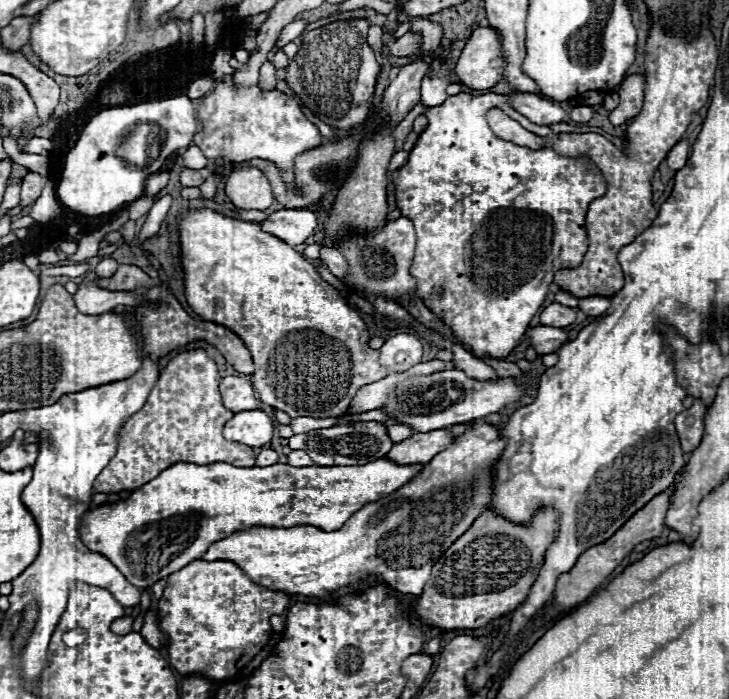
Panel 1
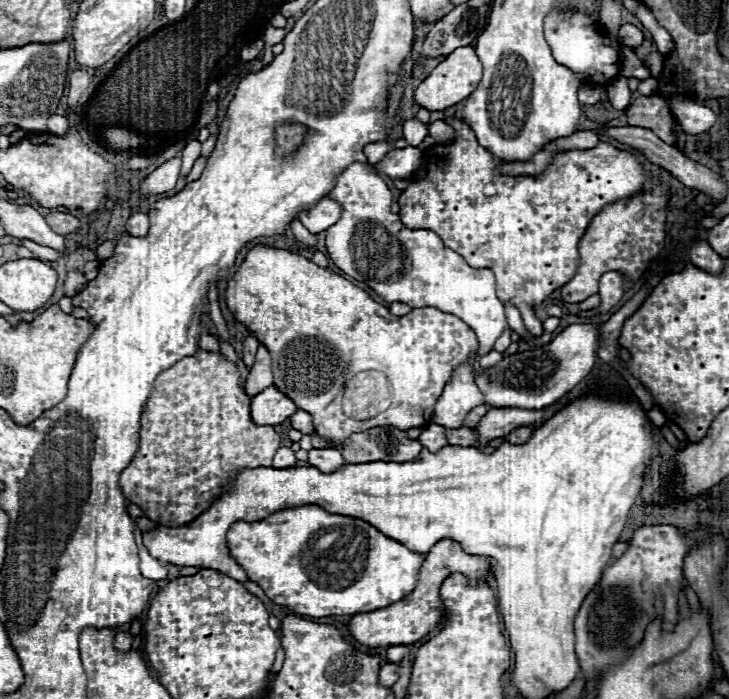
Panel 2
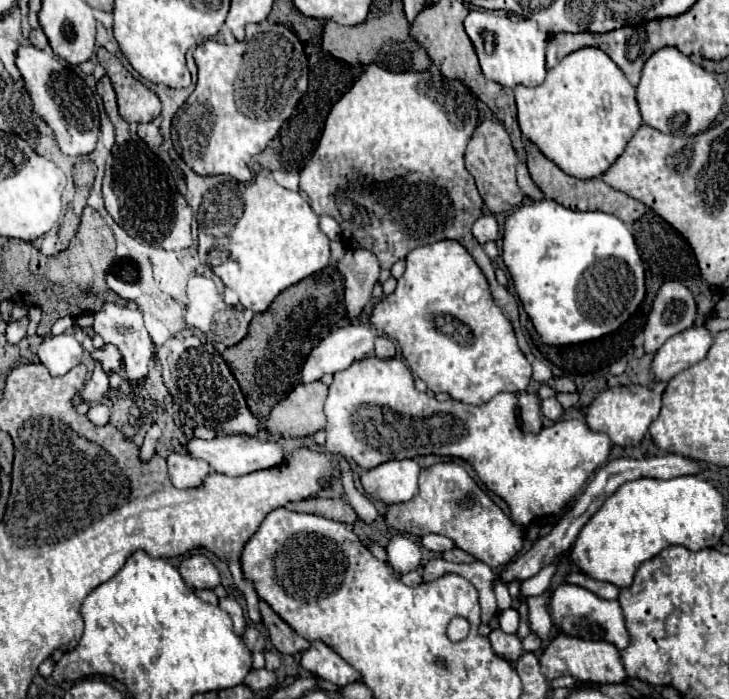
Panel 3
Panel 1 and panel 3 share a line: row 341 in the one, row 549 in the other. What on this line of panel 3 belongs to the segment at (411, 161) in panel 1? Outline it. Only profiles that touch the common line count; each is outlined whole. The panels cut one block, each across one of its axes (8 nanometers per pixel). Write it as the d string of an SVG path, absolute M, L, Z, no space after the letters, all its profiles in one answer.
M438 462L420 470L420 492L410 502L392 504L384 514L386 526L412 536L428 532L454 540L456 548L472 554L492 568L508 564L522 548L520 528L500 510L500 506L474 482L456 462Z

